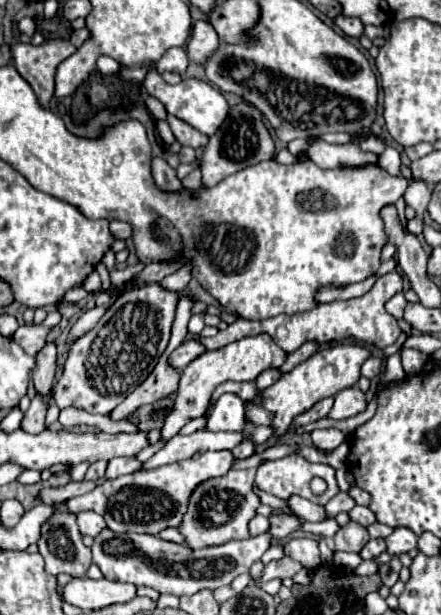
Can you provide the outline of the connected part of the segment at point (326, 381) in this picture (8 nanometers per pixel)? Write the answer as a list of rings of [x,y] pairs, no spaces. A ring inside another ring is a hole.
[[[341,343],[335,347],[327,347],[327,349],[313,353],[305,363],[297,365],[291,373],[281,375],[279,381],[273,383],[271,387],[263,389],[261,391],[261,405],[269,413],[273,413],[273,419],[271,419],[273,437],[287,435],[291,431],[293,419],[297,415],[309,411],[317,401],[331,397],[331,395],[337,395],[341,389],[353,387],[359,381],[359,377],[361,377],[359,369],[369,355],[371,353],[365,347],[353,345],[353,343]]]

